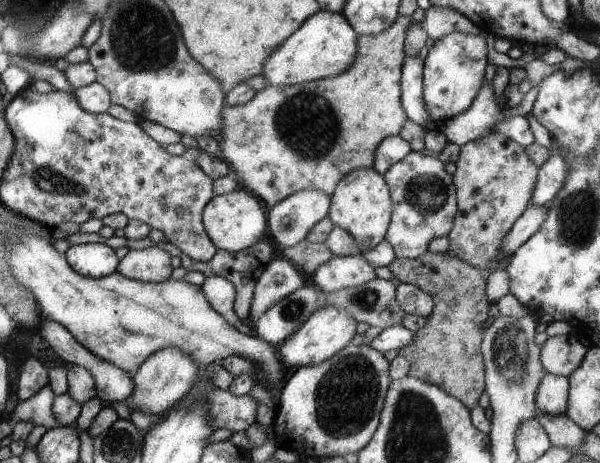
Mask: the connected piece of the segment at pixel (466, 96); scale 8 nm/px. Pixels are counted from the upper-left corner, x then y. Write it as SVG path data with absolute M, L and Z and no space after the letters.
M449 33L437 39L428 50L425 69L422 76L423 98L427 110L437 122L449 121L466 113L482 92L485 80L485 62L487 62L487 39L489 34Z

